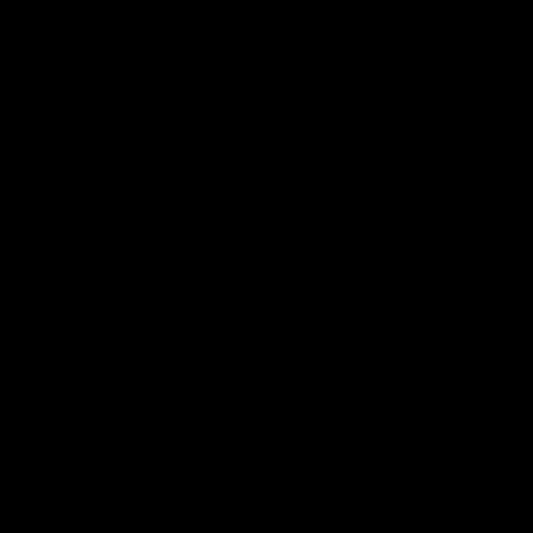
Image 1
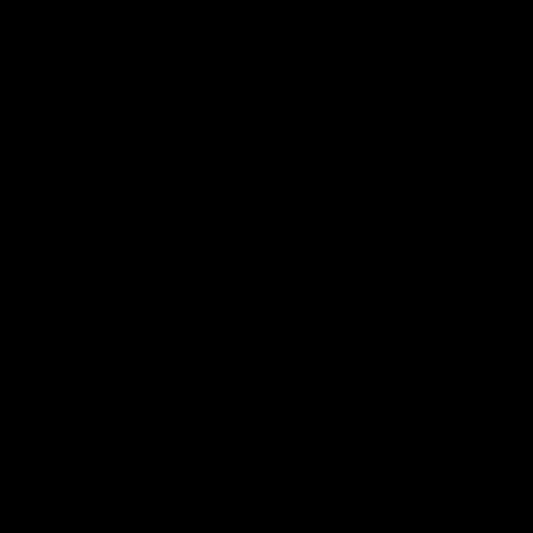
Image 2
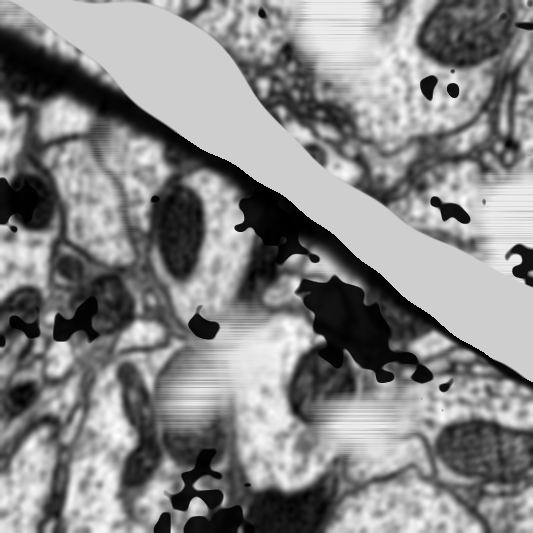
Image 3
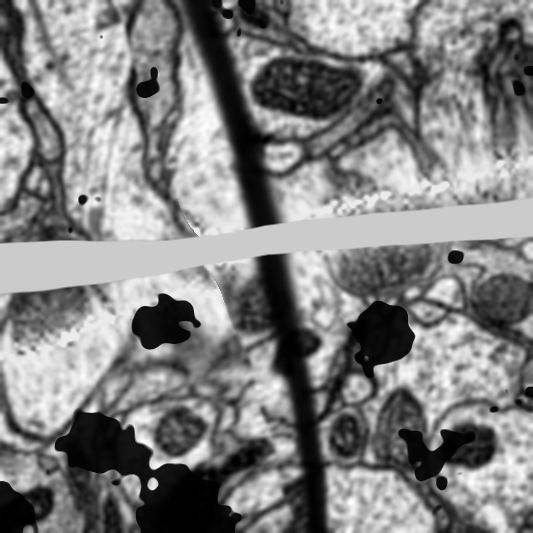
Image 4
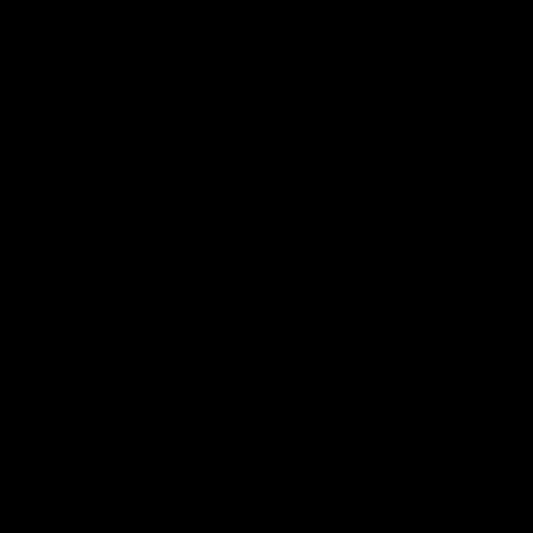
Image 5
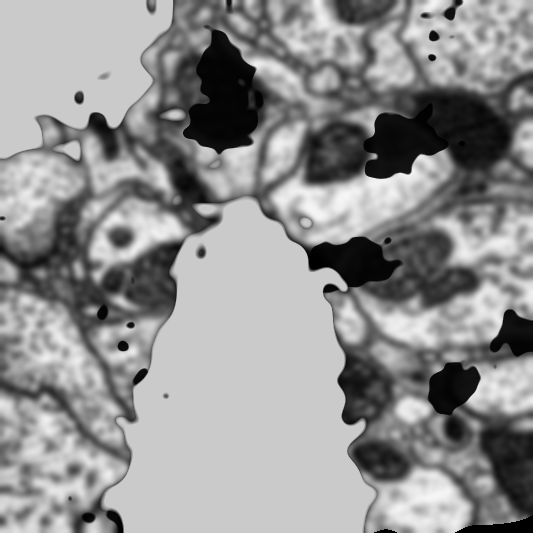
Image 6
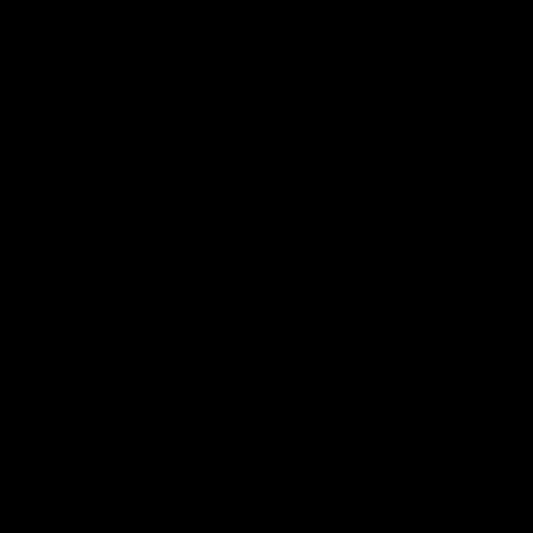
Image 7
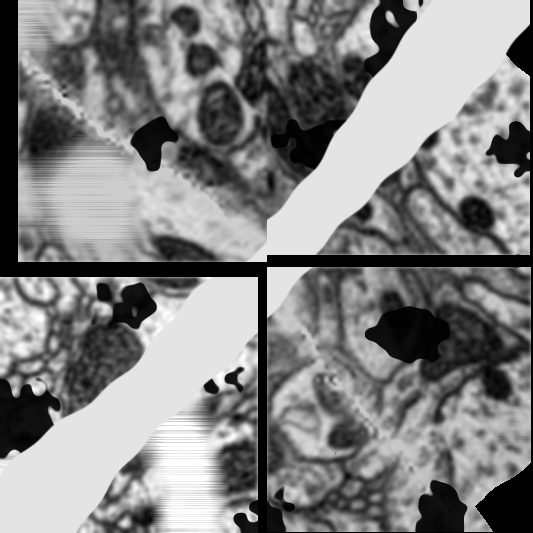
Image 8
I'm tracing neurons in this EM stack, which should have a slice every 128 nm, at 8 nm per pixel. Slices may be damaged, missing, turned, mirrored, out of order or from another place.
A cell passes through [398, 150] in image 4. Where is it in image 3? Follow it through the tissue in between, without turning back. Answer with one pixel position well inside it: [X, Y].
[448, 197]

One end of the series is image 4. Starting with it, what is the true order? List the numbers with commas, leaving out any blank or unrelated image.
4, 8, 6, 3

